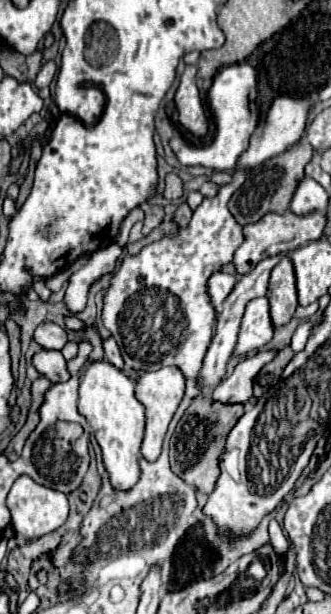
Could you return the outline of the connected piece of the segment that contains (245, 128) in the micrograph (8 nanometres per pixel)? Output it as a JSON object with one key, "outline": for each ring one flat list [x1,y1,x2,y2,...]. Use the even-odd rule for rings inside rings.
{"outline":[[248,63,226,65,216,73,214,83,208,91,208,103,210,103,210,111,212,111,214,127,216,127,214,137,210,143,198,145,198,147,186,143,180,135,174,137,170,141,170,147,182,165,202,165,214,171,232,171,238,167,240,155,248,149,248,141,258,125,258,107,254,103,254,95,250,103,252,83,254,83,254,95,256,95,256,71]]}

